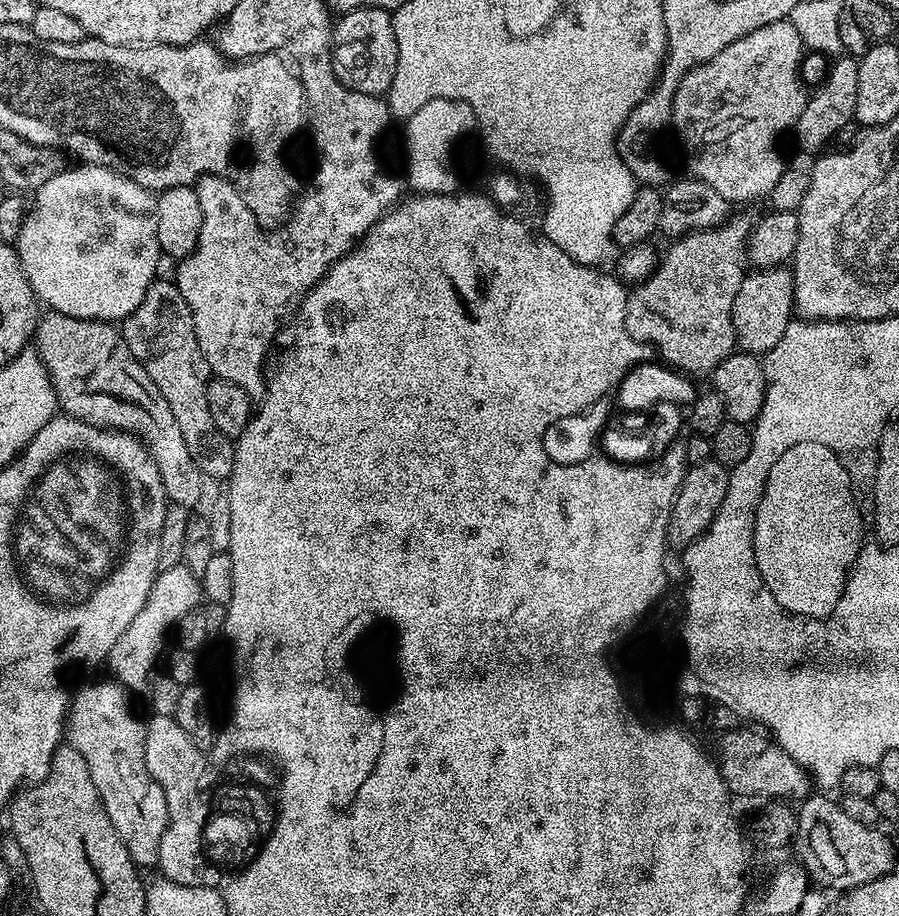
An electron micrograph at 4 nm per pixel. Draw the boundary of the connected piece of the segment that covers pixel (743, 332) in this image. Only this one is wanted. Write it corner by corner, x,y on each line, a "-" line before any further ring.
788,266
757,268
749,271
734,294
732,321
736,331
737,345
753,354
768,354
780,347
786,326
794,319
794,278

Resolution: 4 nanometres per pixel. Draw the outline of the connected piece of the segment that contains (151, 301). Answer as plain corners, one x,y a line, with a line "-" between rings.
153,280
138,308
122,321
122,331
124,341
130,346
130,354
134,354
134,358
144,367
146,374
150,374
154,386
162,390
162,398
170,402
174,422
178,422
178,430
182,430
182,438
186,438
186,450
190,450
190,458
194,458
194,462
200,467
205,477
212,479
213,476
220,482
227,481
232,474
236,449
233,441
226,434
222,434
221,430
215,428
214,418
211,417
207,401
210,361
202,354
202,346
198,346
190,306
186,306
186,298
182,298
175,283
170,280

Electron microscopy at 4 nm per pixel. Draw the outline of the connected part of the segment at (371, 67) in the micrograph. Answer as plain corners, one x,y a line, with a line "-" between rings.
359,8
353,12
345,12
335,21
332,30
332,65
334,66
334,74
345,84
350,90
358,90
367,96
384,96
387,93
390,82
394,78
394,70
398,66
398,42
394,38
394,26
392,25
393,13
387,8

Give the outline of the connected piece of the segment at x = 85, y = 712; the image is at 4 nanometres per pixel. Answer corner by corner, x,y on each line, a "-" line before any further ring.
112,678
84,684
77,692
75,689
68,706
66,740
86,758
90,778
98,786
110,822
114,822
133,864
144,869
156,864
158,846
168,828
168,807
162,786
148,772
144,745
146,724
143,719
140,721
131,699
128,689

